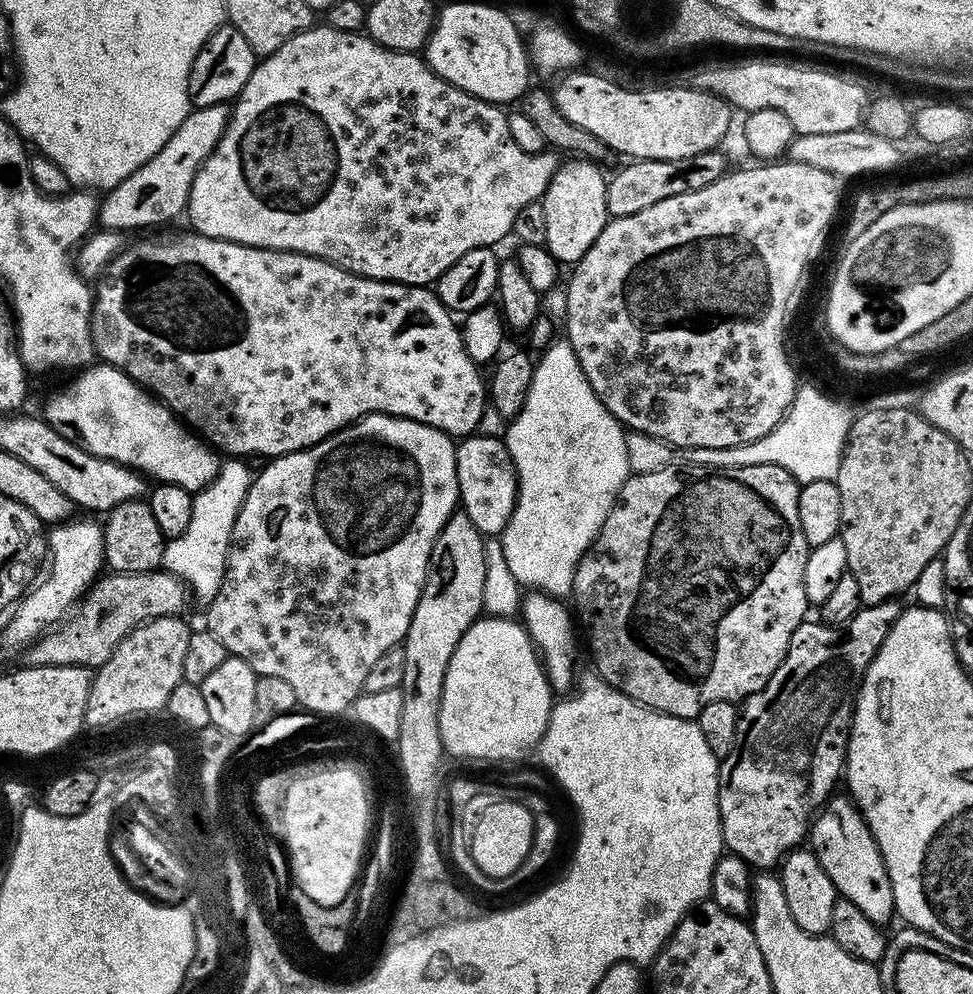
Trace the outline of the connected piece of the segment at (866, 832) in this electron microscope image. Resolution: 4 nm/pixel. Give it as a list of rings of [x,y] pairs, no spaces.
[[[833,794],[817,811],[810,825],[810,850],[818,862],[822,862],[822,870],[830,874],[830,882],[834,882],[837,893],[854,902],[870,922],[884,926],[888,919],[896,916],[894,890],[890,886],[886,862],[878,850],[878,842],[874,842],[874,834],[870,834],[870,826],[852,803],[851,796]]]

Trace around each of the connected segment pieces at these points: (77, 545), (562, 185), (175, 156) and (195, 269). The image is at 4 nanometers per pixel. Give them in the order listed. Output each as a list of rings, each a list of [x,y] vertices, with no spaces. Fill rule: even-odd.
[[[72,518],[65,523],[57,524],[47,533],[48,556],[50,557],[50,563],[46,568],[48,577],[44,581],[41,579],[15,605],[14,611],[7,617],[7,619],[9,618],[8,625],[4,628],[6,647],[12,648],[15,644],[20,644],[19,646],[30,645],[39,636],[44,635],[49,628],[59,624],[73,611],[77,601],[101,575],[102,569],[105,567],[104,529],[97,521],[96,524],[92,521],[95,519],[76,519]]]
[[[572,158],[569,164],[561,163],[556,169],[554,178],[544,191],[544,225],[546,238],[544,247],[548,253],[564,266],[575,266],[594,246],[594,238],[602,234],[602,230],[610,219],[606,206],[606,190],[608,182],[601,165],[583,158]]]
[[[215,104],[205,108],[193,107],[188,117],[170,134],[170,142],[150,158],[130,178],[118,182],[118,186],[107,189],[105,200],[98,206],[98,220],[105,229],[116,229],[127,233],[128,228],[152,228],[155,224],[168,224],[185,215],[190,198],[190,186],[200,167],[210,158],[214,146],[222,138],[228,125],[228,104]]]
[[[185,230],[181,236],[160,236],[157,240],[129,243],[124,251],[113,257],[94,288],[92,342],[95,355],[103,363],[120,369],[141,388],[151,392],[161,404],[165,404],[169,411],[175,413],[193,433],[203,437],[213,449],[221,453],[228,452],[224,454],[232,458],[275,458],[291,452],[301,452],[304,448],[312,448],[372,412],[403,416],[406,420],[422,422],[426,426],[442,430],[453,438],[473,435],[479,429],[476,427],[484,416],[484,408],[486,412],[486,380],[483,375],[480,377],[481,369],[466,354],[461,325],[452,320],[455,320],[453,313],[436,297],[431,287],[399,284],[389,280],[371,280],[317,256],[283,252],[273,248],[255,248]]]

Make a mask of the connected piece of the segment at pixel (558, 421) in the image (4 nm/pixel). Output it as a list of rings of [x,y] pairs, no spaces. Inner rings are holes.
[[[566,340],[553,341],[537,359],[534,378],[523,409],[507,425],[504,441],[515,464],[517,497],[510,522],[500,536],[503,554],[521,587],[557,598],[567,597],[574,570],[588,551],[631,475],[626,432],[590,387],[573,348]]]

